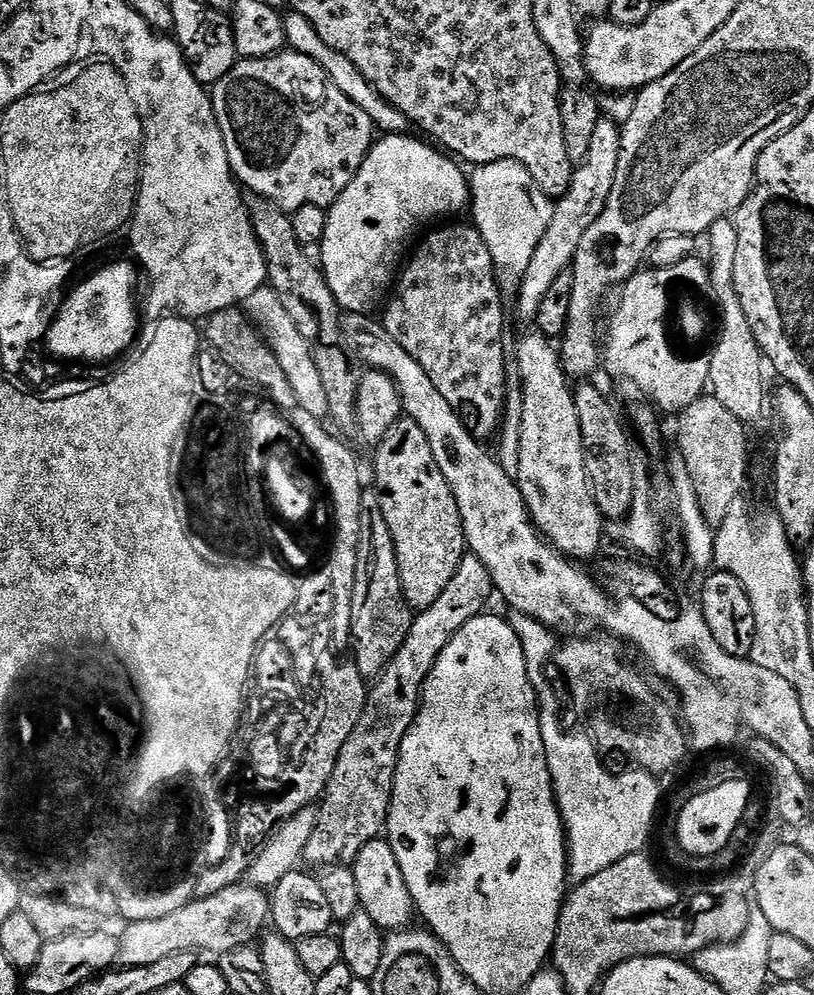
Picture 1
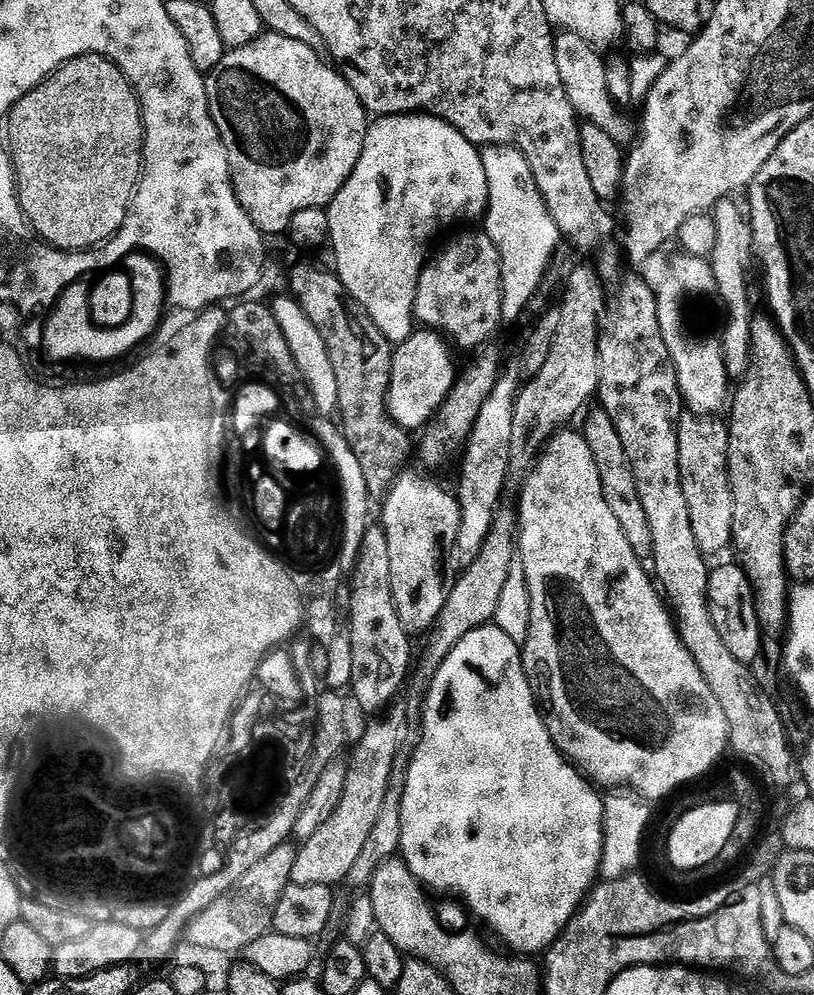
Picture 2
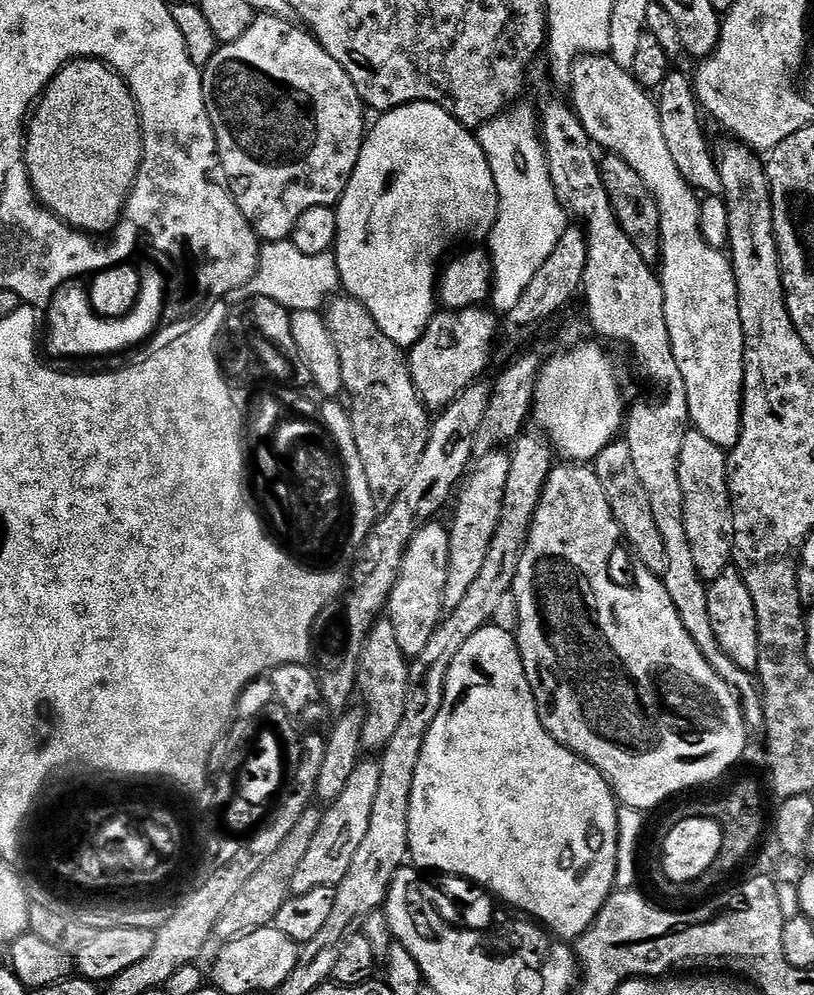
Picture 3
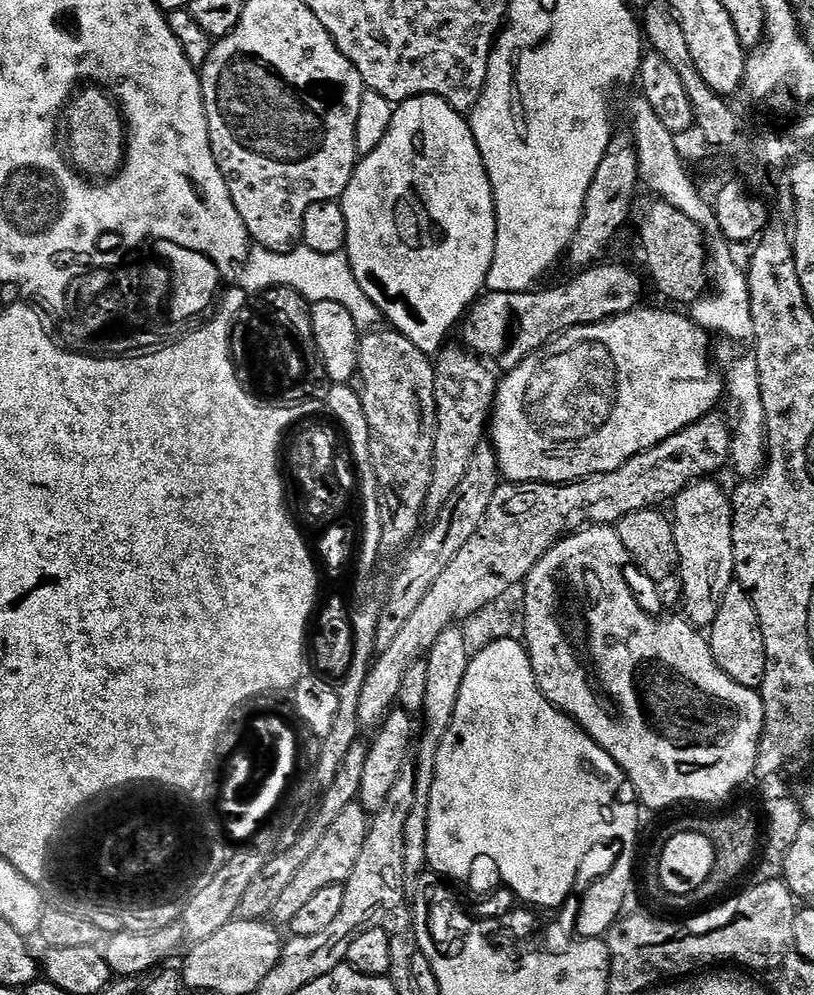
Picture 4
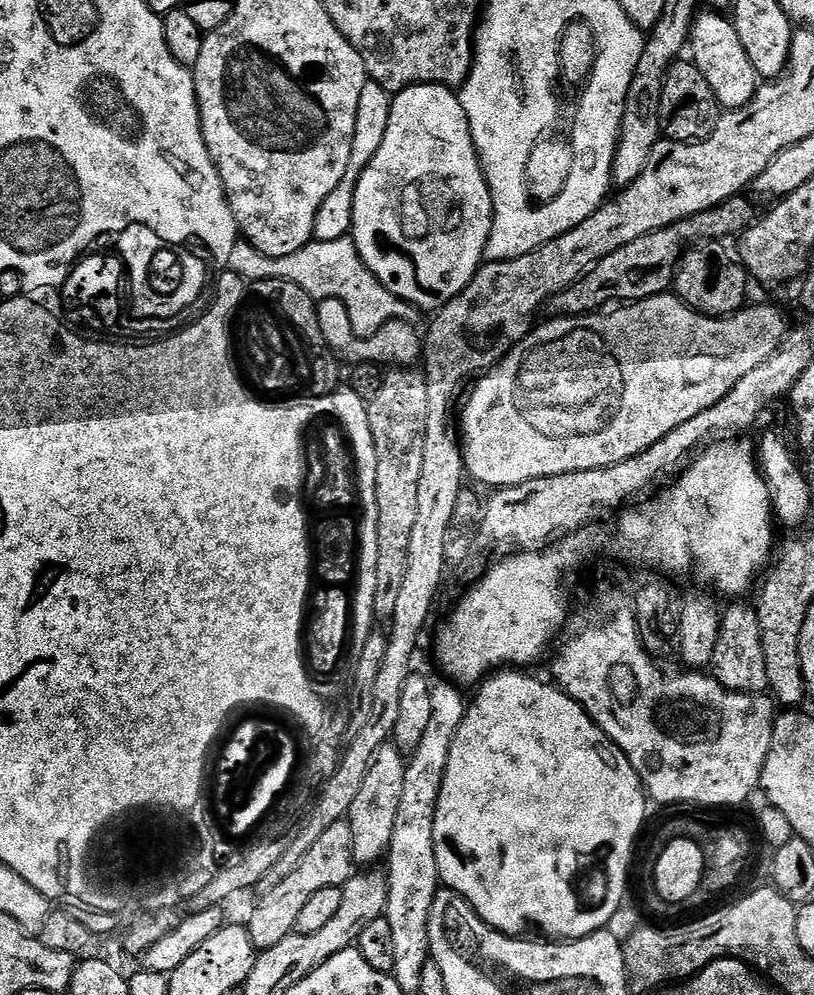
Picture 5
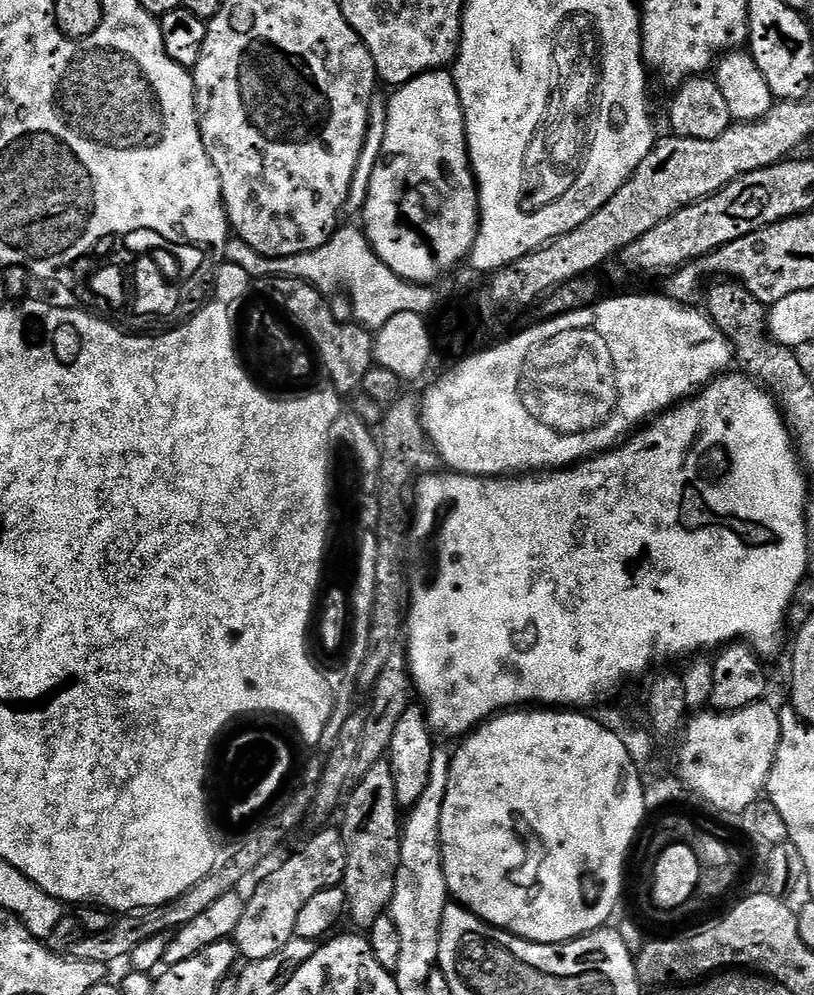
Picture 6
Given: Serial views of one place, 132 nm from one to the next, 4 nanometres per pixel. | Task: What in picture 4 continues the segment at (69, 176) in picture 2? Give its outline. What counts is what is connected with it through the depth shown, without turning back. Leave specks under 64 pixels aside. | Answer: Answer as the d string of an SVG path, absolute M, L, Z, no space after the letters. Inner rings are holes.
M84 86L71 97L66 108L66 120L68 116L68 152L66 148L66 156L73 169L88 178L113 177L123 167L125 161L126 129L124 116L119 107L112 106L112 108L108 108L104 96L106 98L104 88Z

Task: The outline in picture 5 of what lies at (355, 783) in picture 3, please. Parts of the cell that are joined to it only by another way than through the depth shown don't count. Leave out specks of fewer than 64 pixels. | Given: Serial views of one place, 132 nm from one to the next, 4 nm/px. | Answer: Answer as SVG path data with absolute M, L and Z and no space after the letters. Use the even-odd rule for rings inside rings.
M347 819L334 822L334 826L329 826L325 832L306 850L306 858L298 862L298 867L293 870L274 890L270 890L265 896L257 899L257 904L253 906L252 913L248 916L246 927L252 945L257 950L263 950L270 946L278 946L282 938L293 935L296 932L296 923L302 915L302 909L312 895L318 894L318 890L335 888L342 886L352 875L354 875L354 834L350 834L350 826Z

